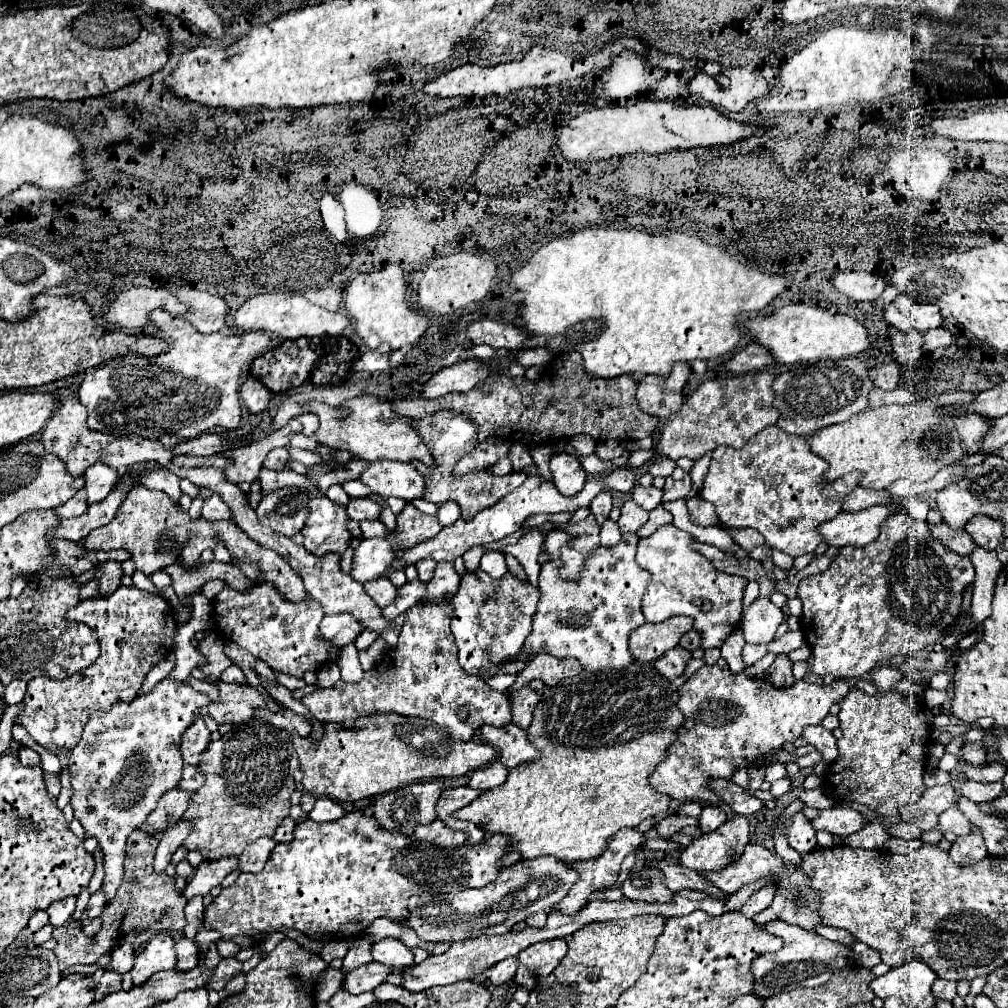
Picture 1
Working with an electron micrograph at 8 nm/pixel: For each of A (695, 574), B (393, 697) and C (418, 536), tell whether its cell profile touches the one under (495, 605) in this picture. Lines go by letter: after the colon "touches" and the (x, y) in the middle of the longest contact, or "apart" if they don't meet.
A: apart
B: touches (449, 626)
C: apart

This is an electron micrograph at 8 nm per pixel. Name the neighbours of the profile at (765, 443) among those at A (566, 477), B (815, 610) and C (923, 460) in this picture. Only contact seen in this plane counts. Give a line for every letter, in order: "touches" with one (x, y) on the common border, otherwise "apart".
A: apart
B: apart
C: touches (827, 467)

